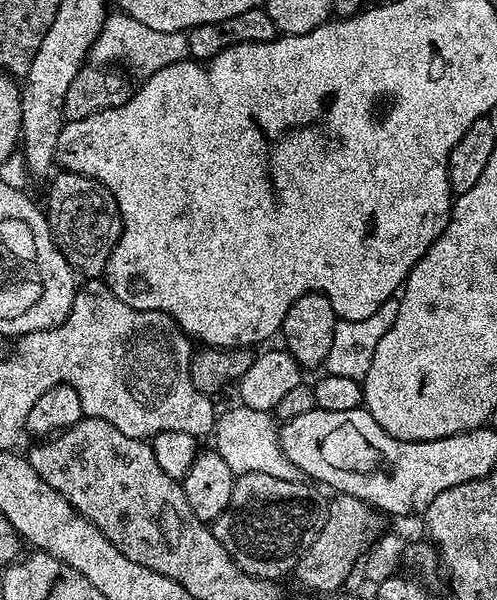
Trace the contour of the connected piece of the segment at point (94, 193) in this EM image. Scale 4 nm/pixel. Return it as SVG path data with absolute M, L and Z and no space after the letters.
M72 170L56 173L47 184L45 213L51 239L76 275L84 274L87 280L98 279L106 271L111 250L123 234L123 217L113 192L105 184Z

